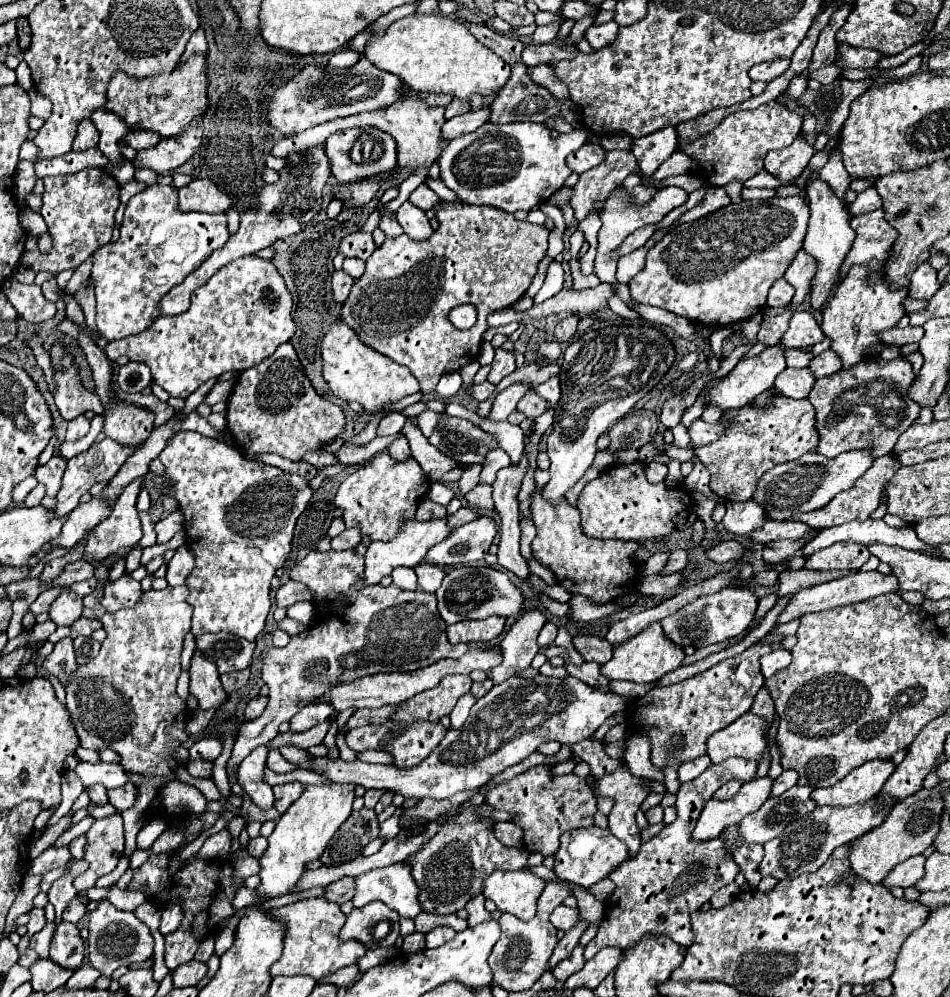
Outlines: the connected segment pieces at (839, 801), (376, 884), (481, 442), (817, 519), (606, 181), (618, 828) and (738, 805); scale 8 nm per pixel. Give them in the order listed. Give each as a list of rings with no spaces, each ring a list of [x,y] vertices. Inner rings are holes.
[[[869,761],[867,765],[853,769],[845,779],[837,781],[835,785],[815,789],[811,797],[815,799],[815,803],[831,807],[849,807],[855,803],[865,803],[881,791],[883,783],[893,771],[893,761]]]
[[[401,861],[359,875],[353,905],[363,907],[371,901],[383,901],[401,917],[415,919],[421,913],[421,903],[417,897],[419,887],[411,875],[411,865]]]
[[[461,417],[439,421],[429,443],[459,463],[483,463],[491,449],[497,449],[495,435]]]
[[[885,455],[885,457],[877,457],[873,467],[867,469],[867,473],[855,481],[855,487],[841,491],[839,495],[835,495],[825,507],[811,511],[811,513],[799,513],[799,515],[791,515],[785,521],[803,521],[807,525],[811,525],[813,529],[825,529],[825,527],[835,527],[835,525],[843,525],[847,521],[865,521],[867,517],[871,517],[871,513],[879,507],[881,501],[881,491],[883,485],[897,473],[897,469],[901,467],[901,463],[895,459],[895,455]]]
[[[609,151],[603,163],[583,173],[579,177],[579,183],[573,187],[575,191],[571,197],[571,207],[575,211],[575,217],[581,221],[591,209],[601,211],[609,191],[623,183],[623,179],[633,171],[639,171],[639,167],[631,151]]]
[[[619,763],[619,767],[615,771],[597,777],[597,783],[595,783],[595,791],[597,791],[599,797],[609,797],[609,799],[615,801],[615,807],[609,813],[609,831],[627,845],[629,855],[635,855],[635,851],[639,851],[641,835],[639,835],[639,829],[637,829],[637,823],[635,823],[635,813],[641,807],[641,803],[647,799],[647,795],[653,793],[647,783],[651,783],[651,779],[633,775],[625,763]]]
[[[761,777],[743,783],[739,793],[727,801],[711,799],[701,811],[701,817],[693,831],[693,839],[705,841],[719,837],[723,833],[723,827],[739,823],[739,819],[743,819],[745,815],[755,813],[769,799],[771,787],[773,787],[773,779]]]

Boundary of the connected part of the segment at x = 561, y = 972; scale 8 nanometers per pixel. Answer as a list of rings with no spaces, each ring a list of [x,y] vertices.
[[[577,945],[573,949],[573,953],[563,959],[555,969],[553,969],[553,975],[557,975],[559,981],[565,981],[567,977],[571,977],[573,973],[577,973],[581,967],[585,965],[585,957],[583,957],[583,945]]]

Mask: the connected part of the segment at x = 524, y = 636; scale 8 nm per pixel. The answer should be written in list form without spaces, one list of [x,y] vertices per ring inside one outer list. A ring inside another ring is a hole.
[[[527,611],[523,613],[507,631],[501,641],[503,649],[503,663],[489,673],[489,679],[499,685],[511,677],[519,677],[521,671],[531,667],[533,657],[537,655],[537,635],[547,623],[547,617],[541,611]]]

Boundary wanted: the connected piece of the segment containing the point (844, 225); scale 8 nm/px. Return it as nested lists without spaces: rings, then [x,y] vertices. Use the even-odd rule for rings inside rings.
[[[819,177],[817,179],[811,179],[807,183],[807,197],[811,201],[811,219],[809,219],[809,229],[807,229],[807,237],[803,241],[803,249],[813,255],[819,263],[819,271],[811,283],[811,295],[809,295],[809,301],[815,309],[819,309],[831,287],[837,283],[837,273],[839,273],[839,267],[847,255],[847,251],[851,249],[851,243],[855,239],[855,231],[851,231],[849,227],[849,213],[843,209],[841,201],[837,199],[837,195],[833,193],[833,189],[829,187],[829,183],[821,181]]]

